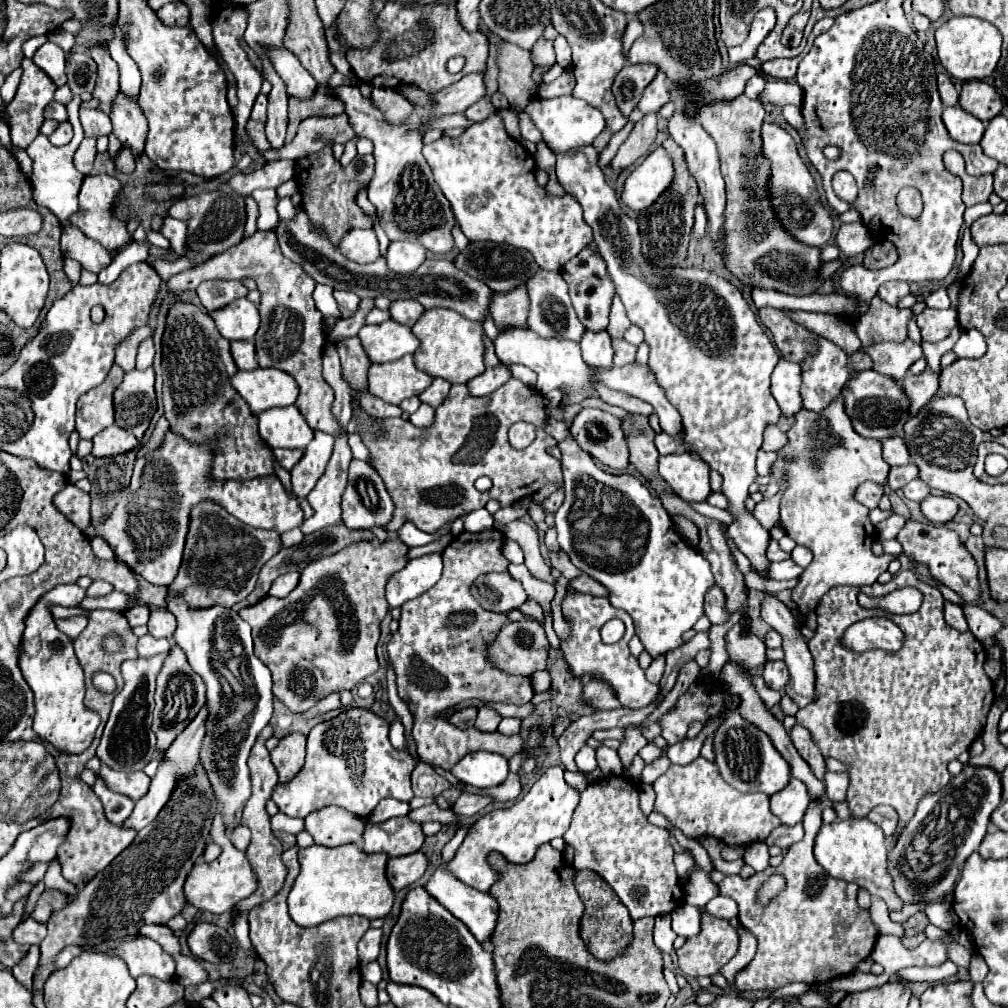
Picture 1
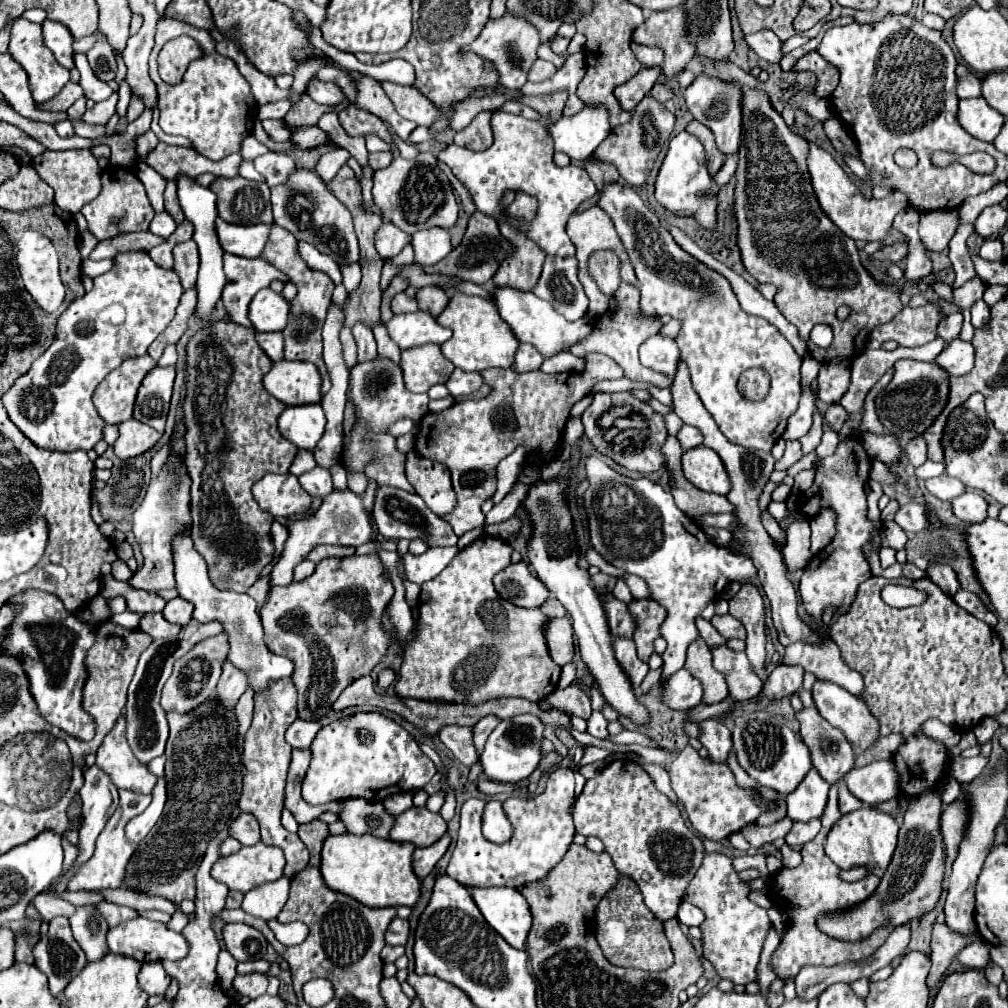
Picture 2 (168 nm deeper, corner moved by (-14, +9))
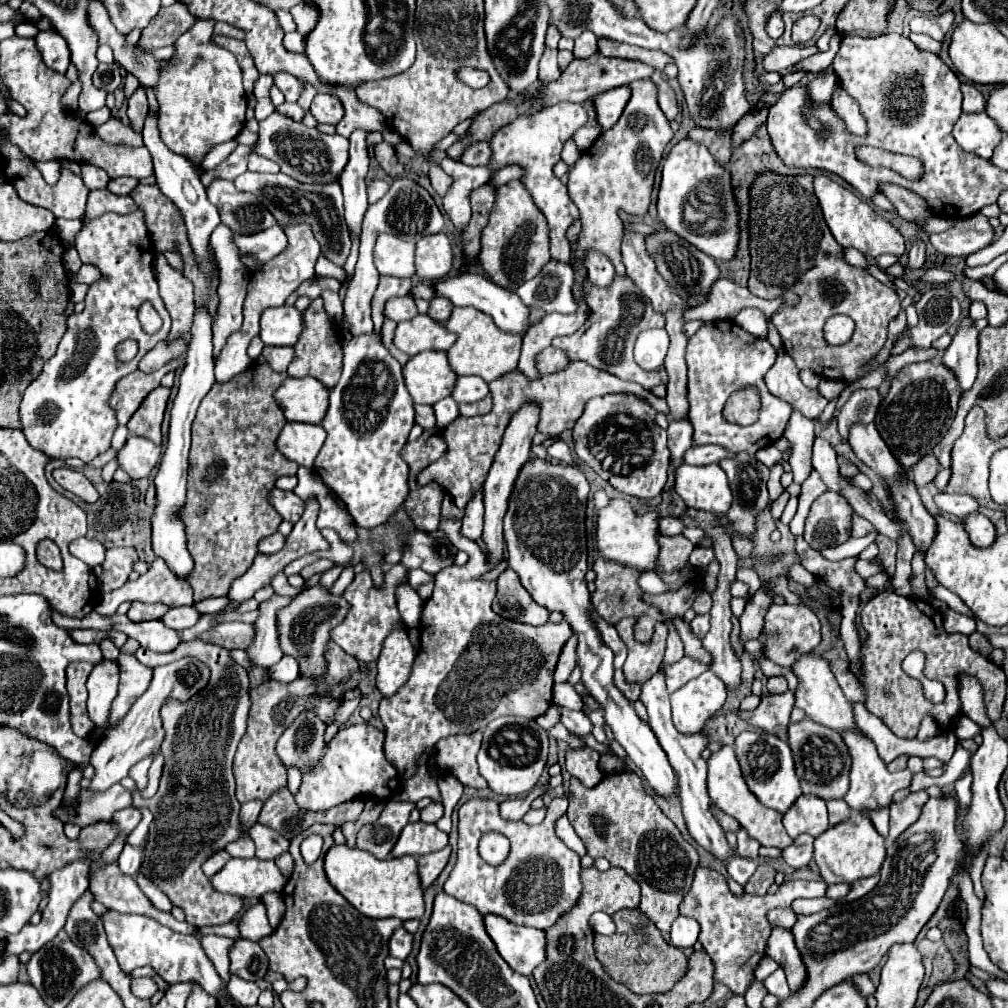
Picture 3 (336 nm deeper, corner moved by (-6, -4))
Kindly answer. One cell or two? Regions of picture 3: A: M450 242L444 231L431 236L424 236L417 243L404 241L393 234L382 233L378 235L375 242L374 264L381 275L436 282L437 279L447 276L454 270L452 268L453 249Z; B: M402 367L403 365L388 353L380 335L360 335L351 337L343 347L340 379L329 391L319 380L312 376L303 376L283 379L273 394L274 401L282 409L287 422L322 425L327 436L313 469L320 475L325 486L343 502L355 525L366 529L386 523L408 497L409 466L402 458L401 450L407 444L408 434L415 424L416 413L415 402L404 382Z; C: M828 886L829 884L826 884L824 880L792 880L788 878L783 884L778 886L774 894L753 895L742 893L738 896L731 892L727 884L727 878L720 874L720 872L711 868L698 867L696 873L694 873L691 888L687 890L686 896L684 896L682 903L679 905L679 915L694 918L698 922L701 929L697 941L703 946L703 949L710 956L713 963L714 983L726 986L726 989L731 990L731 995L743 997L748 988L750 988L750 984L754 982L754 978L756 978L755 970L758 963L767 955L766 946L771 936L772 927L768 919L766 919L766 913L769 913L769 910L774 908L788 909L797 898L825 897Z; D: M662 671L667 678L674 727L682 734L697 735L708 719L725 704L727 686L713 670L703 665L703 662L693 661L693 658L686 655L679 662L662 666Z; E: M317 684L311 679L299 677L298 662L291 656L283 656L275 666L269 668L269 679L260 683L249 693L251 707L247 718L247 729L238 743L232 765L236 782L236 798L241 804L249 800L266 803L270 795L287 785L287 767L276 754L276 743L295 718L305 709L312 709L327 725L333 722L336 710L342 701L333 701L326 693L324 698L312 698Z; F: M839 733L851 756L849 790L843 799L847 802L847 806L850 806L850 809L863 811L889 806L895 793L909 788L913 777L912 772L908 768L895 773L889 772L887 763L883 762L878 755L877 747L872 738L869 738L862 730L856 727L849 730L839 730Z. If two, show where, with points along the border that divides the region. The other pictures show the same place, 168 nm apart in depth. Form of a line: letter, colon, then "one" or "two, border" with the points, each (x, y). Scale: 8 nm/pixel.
A: two, border (415, 243), (414, 260), (414, 277)
B: two, border (329, 391), (326, 407), (321, 423)
C: one
D: two, border (708, 668), (688, 681), (669, 693)
E: two, border (299, 677), (288, 683), (269, 679)
F: one

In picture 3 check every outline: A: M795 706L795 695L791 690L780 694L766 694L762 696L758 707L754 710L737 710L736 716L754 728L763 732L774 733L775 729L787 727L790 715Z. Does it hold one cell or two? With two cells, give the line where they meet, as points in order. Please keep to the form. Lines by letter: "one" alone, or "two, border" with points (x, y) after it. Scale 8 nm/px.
A: one

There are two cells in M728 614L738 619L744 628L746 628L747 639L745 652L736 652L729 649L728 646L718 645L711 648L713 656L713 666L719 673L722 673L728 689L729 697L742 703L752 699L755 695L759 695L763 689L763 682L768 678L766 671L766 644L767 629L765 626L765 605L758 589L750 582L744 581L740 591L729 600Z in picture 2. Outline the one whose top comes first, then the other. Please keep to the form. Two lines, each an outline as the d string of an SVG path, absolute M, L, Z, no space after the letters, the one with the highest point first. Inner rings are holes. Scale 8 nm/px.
M744 581L740 591L729 600L728 614L738 619L746 628L745 652L754 666L754 672L763 682L768 678L766 671L767 629L765 626L765 605L758 589Z
M725 644L711 648L711 653L714 669L726 680L729 697L742 703L761 693L763 680L754 672L746 652L736 652Z

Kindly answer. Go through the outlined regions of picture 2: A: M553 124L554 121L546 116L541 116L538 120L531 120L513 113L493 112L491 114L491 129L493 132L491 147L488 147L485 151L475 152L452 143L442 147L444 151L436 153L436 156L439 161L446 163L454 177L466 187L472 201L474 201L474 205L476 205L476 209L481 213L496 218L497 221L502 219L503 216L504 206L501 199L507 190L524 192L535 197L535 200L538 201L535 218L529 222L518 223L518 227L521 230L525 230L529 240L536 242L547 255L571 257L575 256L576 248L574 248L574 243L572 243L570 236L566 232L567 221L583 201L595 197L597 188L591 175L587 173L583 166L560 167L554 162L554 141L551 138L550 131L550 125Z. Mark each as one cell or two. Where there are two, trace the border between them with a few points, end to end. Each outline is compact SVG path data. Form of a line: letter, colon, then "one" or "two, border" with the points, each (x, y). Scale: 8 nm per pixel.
A: one

